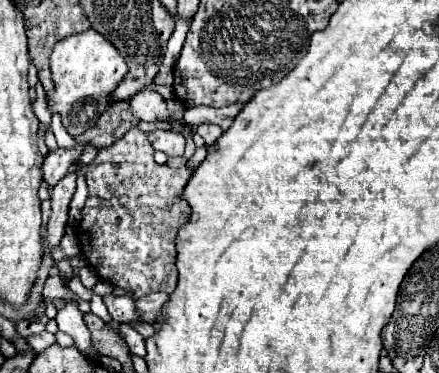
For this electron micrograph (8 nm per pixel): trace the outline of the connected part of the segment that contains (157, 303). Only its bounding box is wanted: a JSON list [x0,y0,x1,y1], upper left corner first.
[136,292,168,324]

